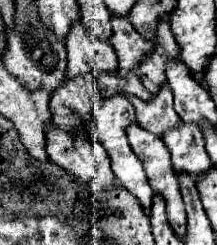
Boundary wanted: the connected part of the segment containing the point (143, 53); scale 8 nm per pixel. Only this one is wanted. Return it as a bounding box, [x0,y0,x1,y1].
[111,17,153,77]

